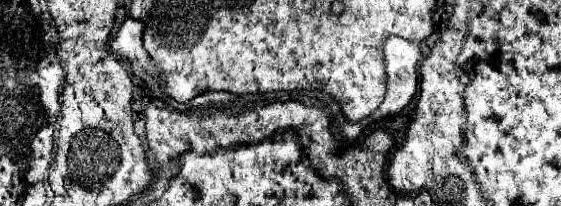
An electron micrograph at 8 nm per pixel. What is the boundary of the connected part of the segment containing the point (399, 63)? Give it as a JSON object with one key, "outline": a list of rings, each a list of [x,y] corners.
{"outline":[[[389,37],[385,43],[387,95],[383,101],[383,117],[403,111],[417,91],[417,65],[421,59],[419,45]]]}

